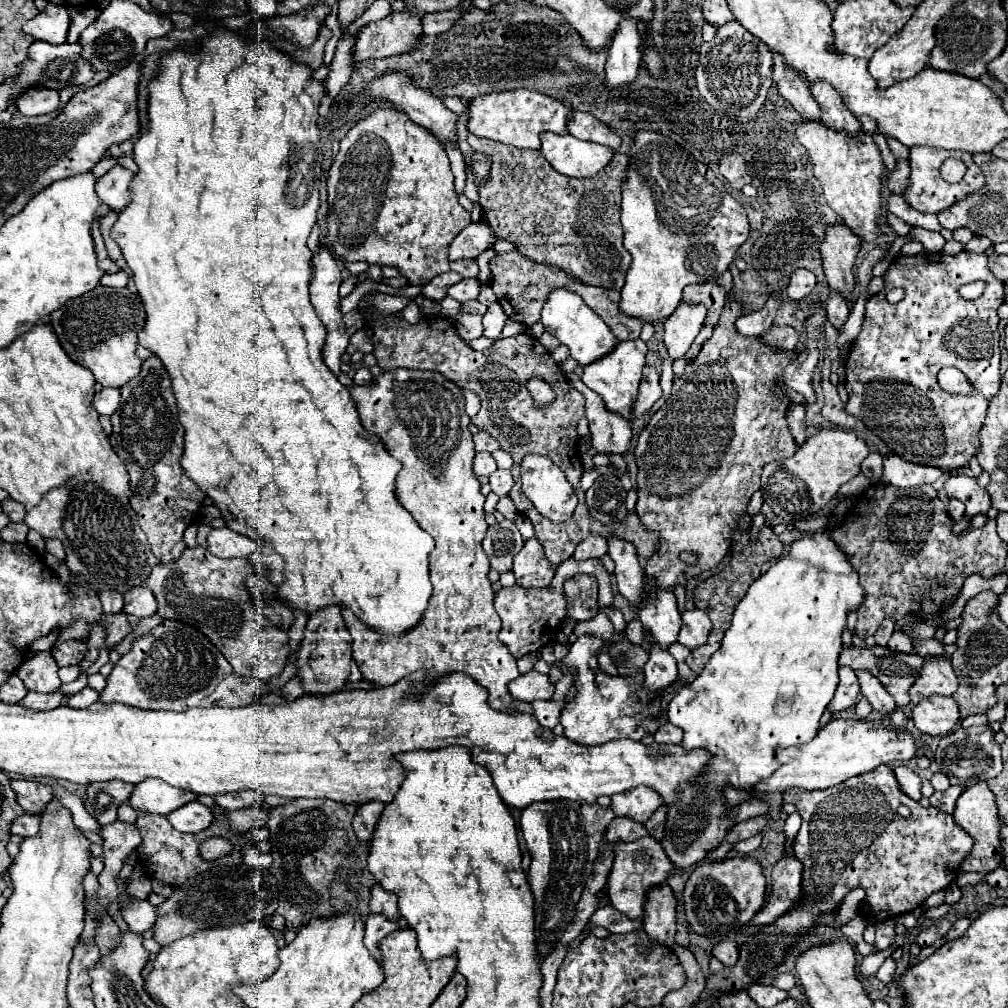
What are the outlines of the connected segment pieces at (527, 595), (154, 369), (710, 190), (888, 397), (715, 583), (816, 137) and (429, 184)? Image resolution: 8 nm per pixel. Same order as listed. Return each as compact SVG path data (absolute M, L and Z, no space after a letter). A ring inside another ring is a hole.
M569 558L565 560L557 572L555 578L551 582L549 588L521 588L521 586L511 586L511 588L501 588L495 596L495 610L503 620L503 628L499 632L499 640L503 644L507 644L509 652L515 658L521 658L530 652L537 651L546 644L546 636L548 638L554 637L554 631L557 632L561 626L561 620L567 616L565 612L565 598L563 598L563 582L575 574L589 574L599 582L599 606L605 608L611 604L613 600L613 592L611 592L611 576L605 570L605 566L601 564L601 560L575 560ZM552 631L552 632L551 632Z
M155 356L147 358L143 362L141 372L121 388L121 406L111 416L111 424L113 424L113 432L109 436L109 442L115 450L115 454L123 460L123 464L131 476L133 496L131 496L129 504L137 514L139 526L145 532L147 542L149 542L153 554L159 558L159 562L163 562L163 564L175 562L187 548L183 542L183 532L187 526L197 522L205 492L199 490L199 486L181 468L185 428L177 416L177 404L175 404L175 396L171 390L171 378L159 358L155 358Z
M639 130L629 148L629 168L623 180L623 202L621 202L621 224L625 230L625 248L631 252L633 262L627 272L625 286L621 290L621 312L629 316L639 316L645 322L657 322L667 318L669 312L681 302L681 292L687 284L717 280L729 264L735 252L749 236L749 220L739 202L727 194L723 182L713 174L713 170L695 160L695 156L673 140L651 132Z
M963 252L963 254L957 254L957 256L947 256L947 254L917 254L917 256L901 256L901 258L895 258L895 262L889 266L889 270L885 272L885 288L879 292L879 294L873 294L869 300L867 300L867 306L865 306L865 320L863 320L863 328L859 332L859 336L855 338L855 342L851 344L849 348L849 356L847 356L847 380L845 380L845 390L849 394L849 400L845 404L845 412L859 418L875 436L879 436L887 448L891 452L895 452L897 456L903 456L903 460L911 460L911 462L917 462L917 464L931 464L935 468L943 468L947 472L957 472L957 470L963 470L969 460L973 456L977 456L979 452L979 428L985 420L985 412L987 412L987 406L989 406L989 400L991 396L995 396L999 392L999 384L1001 384L1001 372L999 372L999 332L997 332L997 308L1003 304L1003 282L1001 280L995 280L995 276L989 272L987 268L987 256L985 254L973 254L973 252ZM975 280L985 280L987 282L987 288L983 292L981 298L977 300L965 300L959 296L959 286L963 284L969 284L969 282L975 282ZM891 288L905 288L905 298L897 304L889 304L885 300L885 292L889 292ZM943 366L955 366L959 368L961 372L965 372L965 376L973 382L975 386L975 392L973 396L961 396L961 394L951 394L951 392L945 392L941 390L941 386L937 384L937 374Z
M765 526L765 528L759 532L757 544L747 544L747 542L743 542L741 548L735 550L731 562L729 562L723 570L719 570L715 576L707 578L705 582L701 582L701 584L697 586L697 590L695 590L695 604L697 604L699 610L707 612L707 616L709 616L711 622L713 622L713 628L711 628L709 640L707 640L701 648L695 648L695 650L687 656L687 660L685 660L685 664L687 664L695 674L699 674L699 672L703 670L703 666L707 664L707 660L719 650L721 640L723 640L723 634L725 634L725 630L729 628L731 614L733 614L735 606L737 606L737 604L741 602L741 598L747 594L749 586L761 576L761 564L765 564L765 562L769 562L769 560L773 560L773 558L777 558L777 556L781 556L781 554L783 554L783 544L781 544L781 540L773 534L773 530L771 530L769 526Z
M805 122L795 130L795 134L813 162L813 174L823 186L827 204L839 214L851 232L855 232L865 242L873 242L879 236L879 214L883 206L881 183L885 171L873 138L867 134L865 140L865 134L861 134L857 144L847 138L845 132L829 130L823 122Z
M381 104L369 118L361 118L341 140L341 150L327 172L327 192L329 232L325 242L333 248L333 254L347 262L367 260L369 264L397 266L409 284L423 286L433 276L447 272L447 248L471 222L471 214L459 204L455 194L455 178L441 140L389 104Z

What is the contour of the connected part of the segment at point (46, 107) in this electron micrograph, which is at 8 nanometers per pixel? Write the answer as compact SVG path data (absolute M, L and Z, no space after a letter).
M39 88L39 90L27 90L19 100L17 108L25 116L41 116L49 114L59 106L59 94L55 90Z

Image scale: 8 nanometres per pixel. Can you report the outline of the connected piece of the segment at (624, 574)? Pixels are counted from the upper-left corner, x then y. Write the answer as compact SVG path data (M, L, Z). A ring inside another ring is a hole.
M609 536L607 544L609 544L609 556L615 562L615 578L617 578L619 592L631 604L637 606L643 598L643 588L645 588L639 556L635 556L635 548L631 548L631 544L627 544L627 540L623 538L615 540L613 536Z

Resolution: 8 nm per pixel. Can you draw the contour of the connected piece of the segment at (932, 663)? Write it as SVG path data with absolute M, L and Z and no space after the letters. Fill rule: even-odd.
M927 660L919 678L911 686L911 702L917 704L929 696L953 696L955 688L959 686L957 676L953 672L953 666L949 660Z

